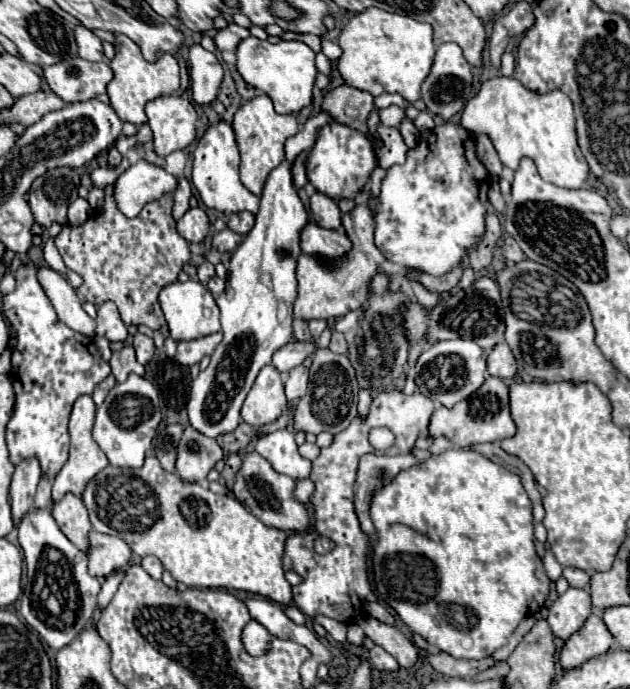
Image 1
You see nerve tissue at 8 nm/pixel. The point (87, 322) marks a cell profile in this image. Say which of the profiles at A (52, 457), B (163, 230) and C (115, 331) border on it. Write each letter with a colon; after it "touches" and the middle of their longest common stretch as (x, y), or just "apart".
A: touches (55, 309)
B: touches (77, 297)
C: touches (94, 327)

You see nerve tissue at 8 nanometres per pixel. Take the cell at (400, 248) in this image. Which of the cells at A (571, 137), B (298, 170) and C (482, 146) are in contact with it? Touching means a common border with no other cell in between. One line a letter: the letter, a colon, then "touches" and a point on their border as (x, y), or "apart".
A: touches (465, 128)
B: apart
C: touches (481, 161)

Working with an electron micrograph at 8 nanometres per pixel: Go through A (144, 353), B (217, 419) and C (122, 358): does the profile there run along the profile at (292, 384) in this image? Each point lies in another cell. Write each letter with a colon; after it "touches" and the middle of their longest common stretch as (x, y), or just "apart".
A: apart
B: apart
C: apart

